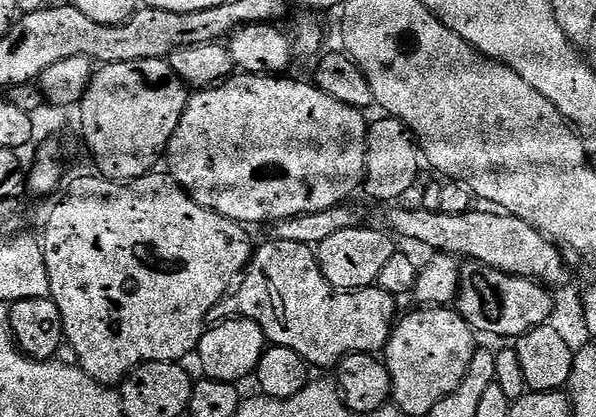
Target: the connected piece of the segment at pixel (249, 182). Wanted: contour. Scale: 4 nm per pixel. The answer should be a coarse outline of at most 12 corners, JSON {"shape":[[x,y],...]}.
{"shape":[[314,82],[196,90],[165,167],[267,223],[346,204],[369,119]]}

